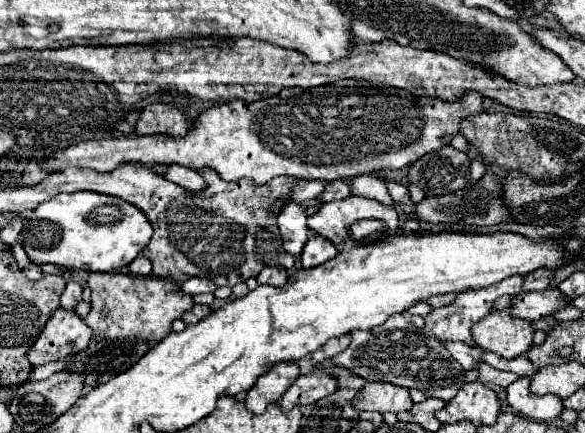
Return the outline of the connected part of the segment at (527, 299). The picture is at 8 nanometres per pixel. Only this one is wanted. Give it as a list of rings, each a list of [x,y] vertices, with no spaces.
[[[557,288],[543,290],[543,292],[523,292],[523,294],[513,296],[511,314],[515,318],[525,318],[525,320],[541,320],[545,316],[551,316],[565,304],[567,302],[563,300]]]

